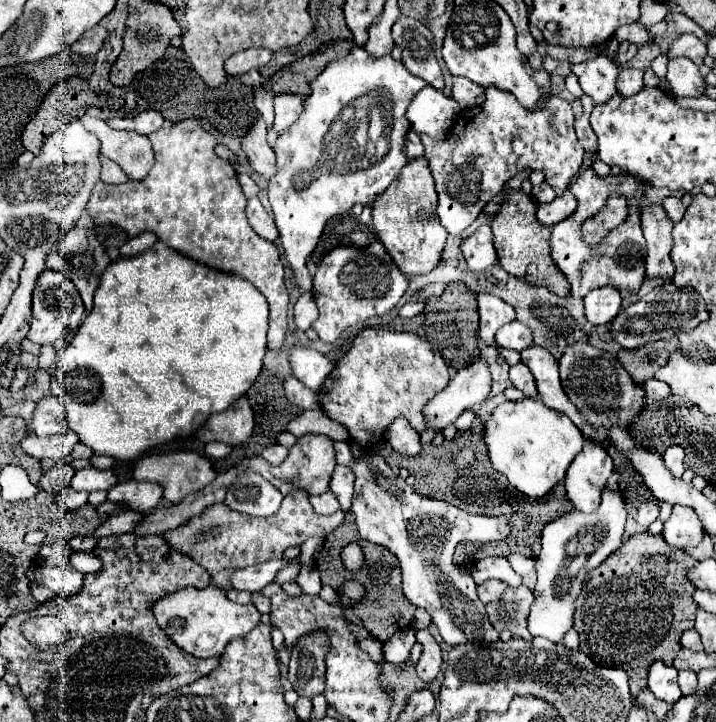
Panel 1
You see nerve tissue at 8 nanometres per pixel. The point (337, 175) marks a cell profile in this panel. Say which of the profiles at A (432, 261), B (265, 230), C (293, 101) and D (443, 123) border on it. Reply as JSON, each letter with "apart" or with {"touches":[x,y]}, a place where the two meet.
{"A":{"touches":[390,183]},"B":{"touches":[275,224]},"C":{"touches":[295,120]},"D":{"touches":[409,104]}}

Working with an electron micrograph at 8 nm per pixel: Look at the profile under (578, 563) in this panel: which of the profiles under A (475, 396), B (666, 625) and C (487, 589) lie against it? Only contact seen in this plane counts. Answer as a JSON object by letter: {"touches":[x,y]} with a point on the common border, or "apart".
{"A":"apart","B":{"touches":[586,579]},"C":"apart"}

